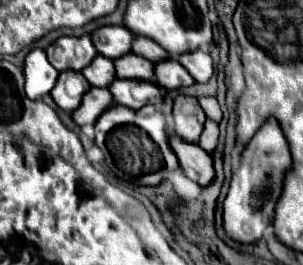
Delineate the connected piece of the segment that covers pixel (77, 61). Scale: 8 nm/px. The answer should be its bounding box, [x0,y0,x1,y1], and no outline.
[47,35,97,71]

